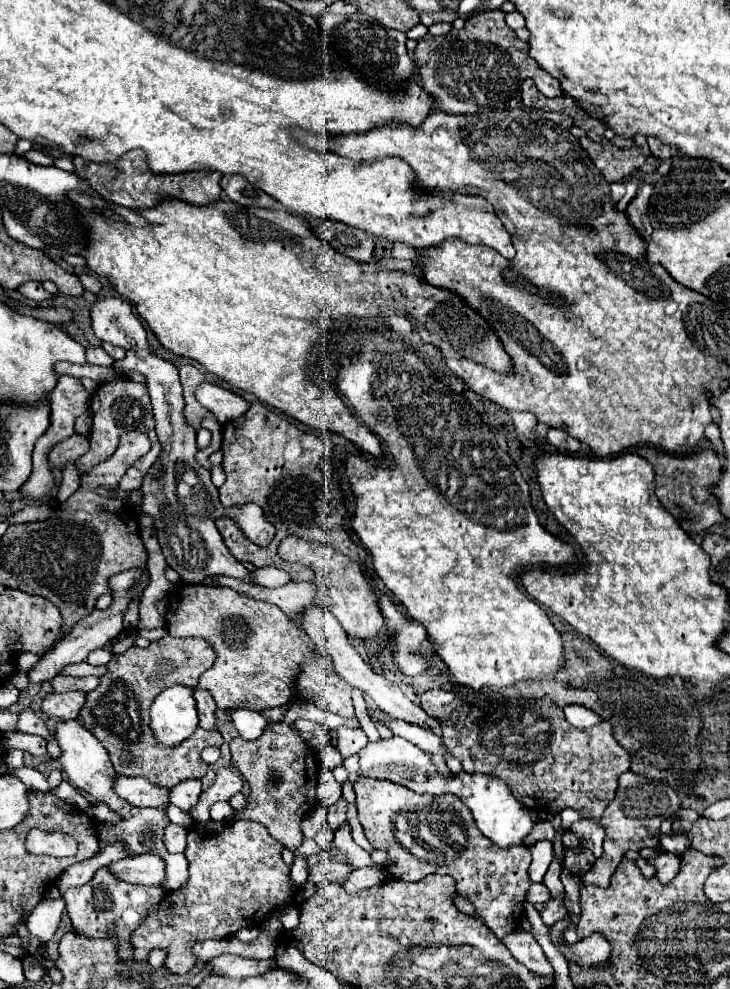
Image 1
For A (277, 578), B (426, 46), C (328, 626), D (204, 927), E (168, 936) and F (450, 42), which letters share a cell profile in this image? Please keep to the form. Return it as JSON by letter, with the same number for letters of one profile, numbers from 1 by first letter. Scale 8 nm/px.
{"A":1,"B":2,"C":3,"D":4,"E":4,"F":2}

